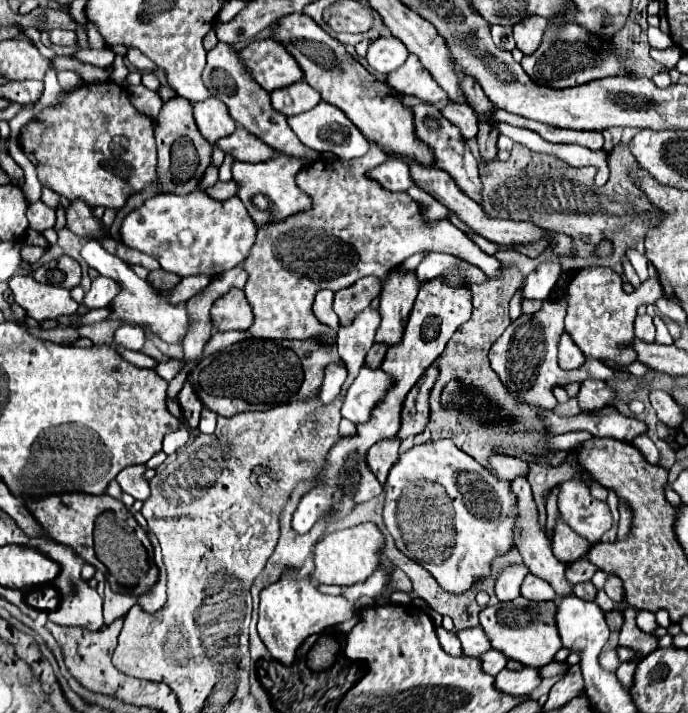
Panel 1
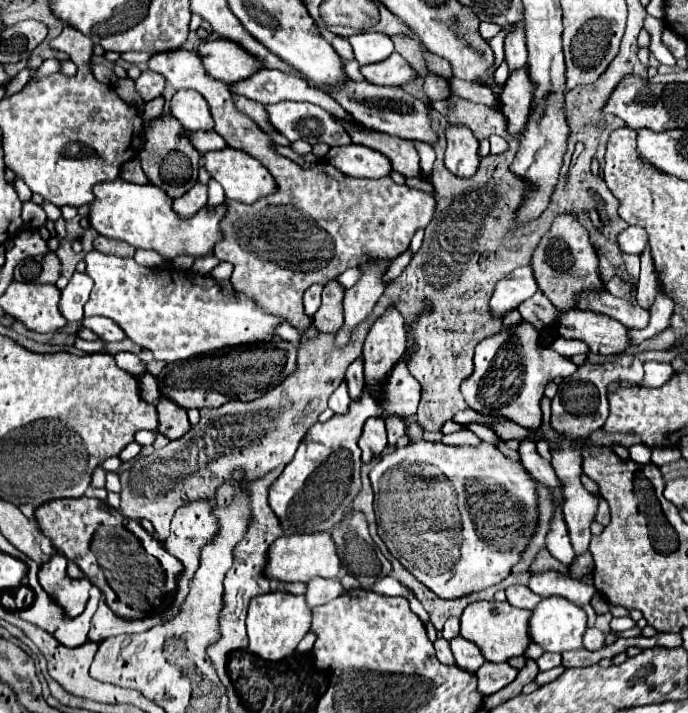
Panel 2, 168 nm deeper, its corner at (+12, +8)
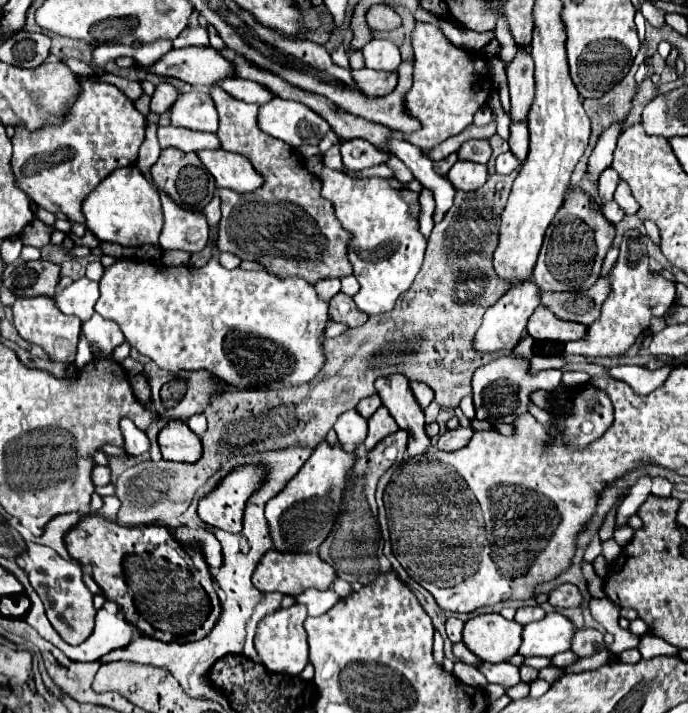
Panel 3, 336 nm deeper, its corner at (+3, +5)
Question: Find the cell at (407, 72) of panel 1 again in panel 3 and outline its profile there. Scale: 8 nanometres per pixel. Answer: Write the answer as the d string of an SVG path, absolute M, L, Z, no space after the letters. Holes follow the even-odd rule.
M361 68L361 70L351 70L351 76L353 76L357 88L369 98L387 96L397 86L397 74L395 72L377 72L377 70Z

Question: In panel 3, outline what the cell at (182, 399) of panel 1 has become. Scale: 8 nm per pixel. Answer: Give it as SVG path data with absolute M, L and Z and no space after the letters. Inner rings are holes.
M169 422L159 432L157 442L163 460L197 462L201 458L201 440L189 430L187 422Z

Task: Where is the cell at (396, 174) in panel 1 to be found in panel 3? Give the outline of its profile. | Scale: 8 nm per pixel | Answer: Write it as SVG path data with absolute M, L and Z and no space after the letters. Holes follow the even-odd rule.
M343 140L341 142L341 156L343 156L343 164L349 170L363 170L363 168L371 168L377 164L383 164L387 160L387 154L379 148L375 148L373 144L365 142L365 140Z

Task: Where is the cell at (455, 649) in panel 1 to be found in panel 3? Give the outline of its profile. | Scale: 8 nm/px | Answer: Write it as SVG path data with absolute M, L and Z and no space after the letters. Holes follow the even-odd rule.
M455 662L455 676L463 682L463 684L471 684L475 688L485 688L487 686L487 680L485 676L471 664L465 664L465 662Z

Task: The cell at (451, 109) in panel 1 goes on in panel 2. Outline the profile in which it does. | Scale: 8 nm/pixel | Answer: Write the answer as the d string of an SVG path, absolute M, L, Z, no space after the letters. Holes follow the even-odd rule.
M448 123L446 125L446 167L458 175L458 177L470 177L476 173L476 167L480 163L478 155L478 139L472 135L472 131L466 125Z

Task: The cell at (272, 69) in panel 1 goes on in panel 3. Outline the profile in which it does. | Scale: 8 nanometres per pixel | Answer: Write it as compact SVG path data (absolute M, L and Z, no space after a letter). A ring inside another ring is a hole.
M189 46L169 50L161 60L143 68L159 76L173 76L197 88L209 88L217 80L233 78L233 66L211 46Z

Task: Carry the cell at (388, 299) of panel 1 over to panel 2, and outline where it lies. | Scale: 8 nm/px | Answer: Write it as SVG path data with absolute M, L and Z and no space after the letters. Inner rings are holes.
M388 307L370 327L364 341L366 385L376 393L390 369L406 351L404 317L396 307Z

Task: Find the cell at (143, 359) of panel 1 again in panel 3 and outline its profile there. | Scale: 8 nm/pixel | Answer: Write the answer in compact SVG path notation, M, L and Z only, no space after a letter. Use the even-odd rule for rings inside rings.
M37 296L37 298L17 298L13 304L15 328L19 336L31 344L41 346L47 356L55 362L73 362L77 354L77 342L81 334L81 320L65 316L53 302L53 298Z

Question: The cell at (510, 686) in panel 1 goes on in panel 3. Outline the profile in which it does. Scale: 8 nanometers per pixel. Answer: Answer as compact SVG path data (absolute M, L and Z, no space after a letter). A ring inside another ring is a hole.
M481 662L479 664L479 672L493 684L501 684L505 688L511 688L515 684L519 684L519 668L513 666L513 664L507 664L507 662L501 662L501 664L485 664Z

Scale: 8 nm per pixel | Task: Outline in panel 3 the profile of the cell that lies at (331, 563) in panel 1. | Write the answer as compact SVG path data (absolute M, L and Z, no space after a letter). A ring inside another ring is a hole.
M269 550L261 562L257 564L255 572L253 572L253 584L261 590L261 592L281 592L281 594L289 594L289 596L297 596L307 588L317 588L317 590L325 590L333 584L335 580L335 570L323 562L317 554L291 554L291 552L277 552L277 550Z

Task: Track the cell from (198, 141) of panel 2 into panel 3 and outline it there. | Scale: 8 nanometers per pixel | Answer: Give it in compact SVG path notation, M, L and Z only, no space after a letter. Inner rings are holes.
M165 126L157 130L159 144L161 148L179 148L181 152L197 152L205 148L219 148L219 140L215 134L209 132L197 132L197 130L187 130L187 128L175 128L175 126Z

